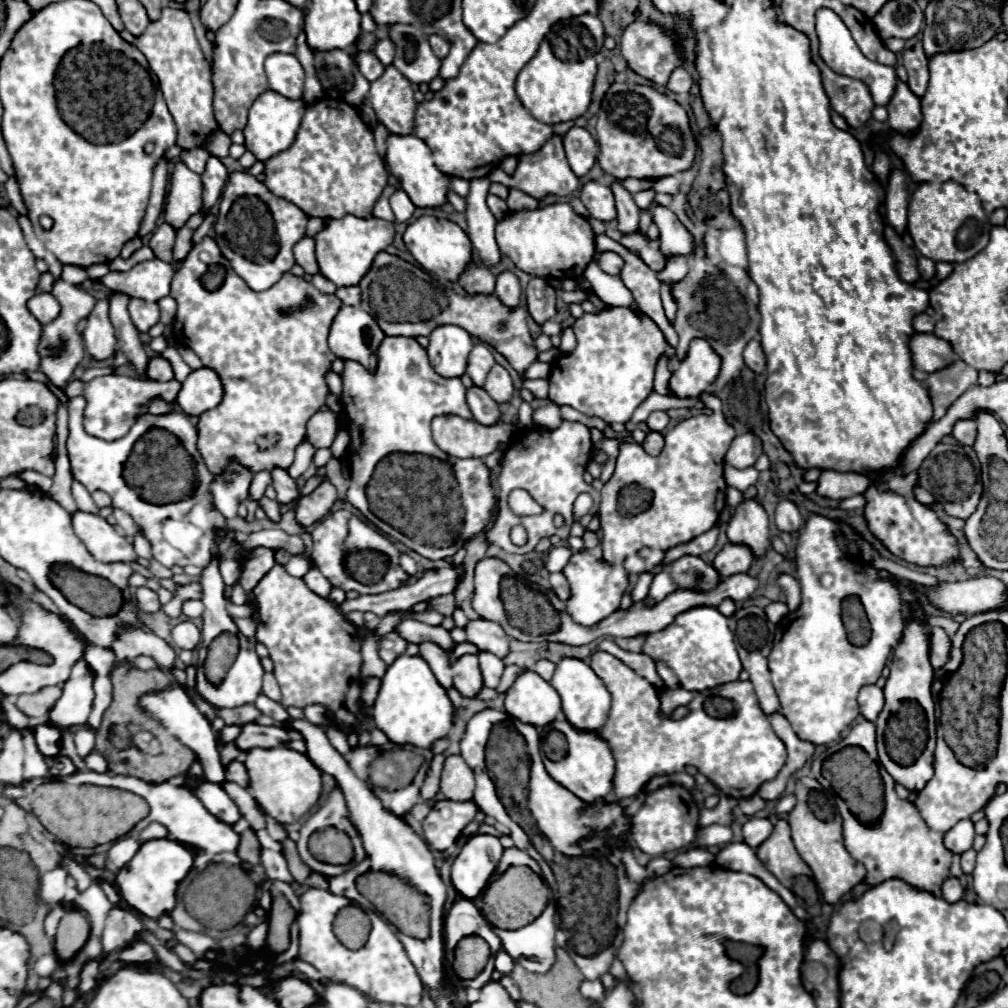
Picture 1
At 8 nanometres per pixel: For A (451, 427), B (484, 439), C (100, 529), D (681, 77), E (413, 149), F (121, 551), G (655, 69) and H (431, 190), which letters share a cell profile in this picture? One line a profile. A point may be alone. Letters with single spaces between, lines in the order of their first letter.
A B
C F
D
E H
G

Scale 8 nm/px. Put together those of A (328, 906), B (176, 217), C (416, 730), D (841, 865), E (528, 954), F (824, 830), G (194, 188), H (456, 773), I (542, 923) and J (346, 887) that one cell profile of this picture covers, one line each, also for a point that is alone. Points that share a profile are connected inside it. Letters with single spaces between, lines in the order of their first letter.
A
B G
C
D F
E I
H
J

